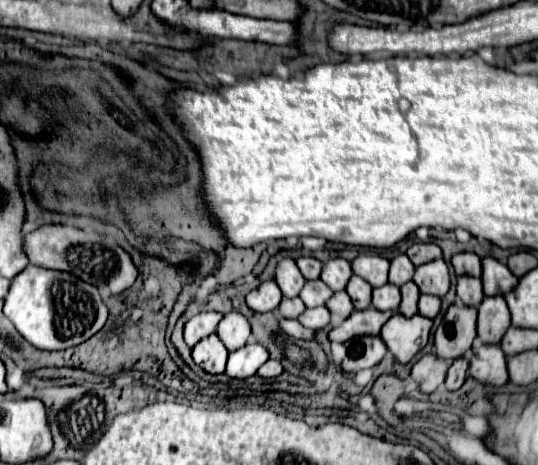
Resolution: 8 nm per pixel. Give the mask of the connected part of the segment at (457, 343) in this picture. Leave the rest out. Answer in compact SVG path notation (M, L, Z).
M450 305L442 325L436 329L436 355L442 359L458 359L470 351L476 337L476 309Z

